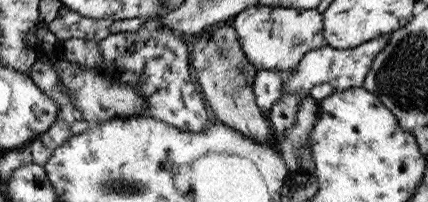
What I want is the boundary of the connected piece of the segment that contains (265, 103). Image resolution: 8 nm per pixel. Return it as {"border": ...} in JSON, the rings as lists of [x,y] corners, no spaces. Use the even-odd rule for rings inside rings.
{"border":[[[258,70],[253,78],[254,104],[266,112],[282,96],[284,73],[274,70]]]}

